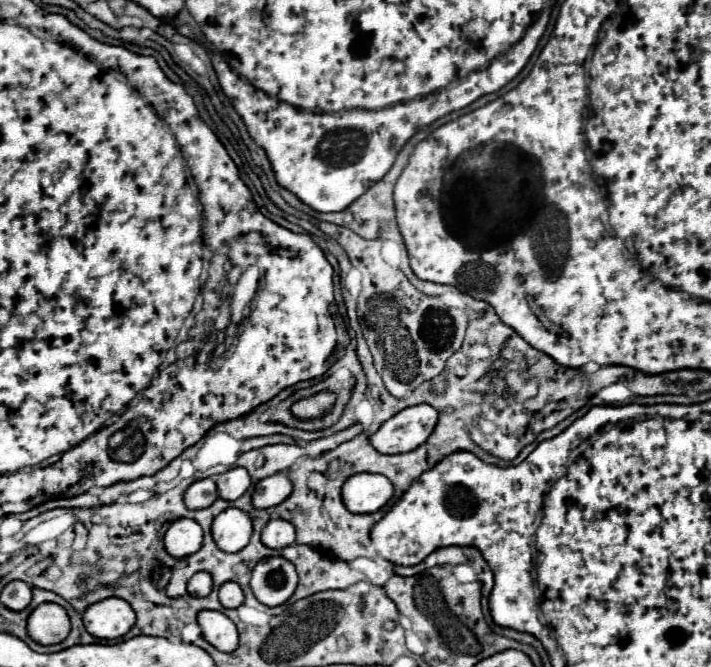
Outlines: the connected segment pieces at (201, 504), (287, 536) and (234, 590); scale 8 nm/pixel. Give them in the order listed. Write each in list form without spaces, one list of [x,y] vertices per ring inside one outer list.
[[[212,478],[198,480],[192,486],[188,486],[188,490],[184,492],[184,504],[188,510],[208,508],[216,498],[218,498],[218,490]]]
[[[276,518],[276,520],[270,520],[266,524],[266,528],[262,530],[262,542],[268,546],[268,548],[274,548],[274,550],[280,550],[280,548],[286,548],[290,544],[294,544],[296,540],[296,534],[294,534],[294,526],[282,518]]]
[[[226,582],[220,586],[220,604],[224,608],[238,608],[242,602],[244,602],[244,594],[242,594],[242,588],[236,584],[236,582]]]

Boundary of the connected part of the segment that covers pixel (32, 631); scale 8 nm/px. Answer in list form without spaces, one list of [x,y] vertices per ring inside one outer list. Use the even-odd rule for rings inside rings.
[[[40,604],[28,616],[28,634],[38,644],[58,644],[70,632],[70,620],[62,606]]]

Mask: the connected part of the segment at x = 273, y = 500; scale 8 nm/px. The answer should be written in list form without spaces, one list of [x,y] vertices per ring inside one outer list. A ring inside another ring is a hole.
[[[278,472],[274,476],[268,476],[260,480],[254,488],[252,494],[252,504],[254,508],[274,508],[282,504],[292,492],[292,482],[288,480],[286,472]]]

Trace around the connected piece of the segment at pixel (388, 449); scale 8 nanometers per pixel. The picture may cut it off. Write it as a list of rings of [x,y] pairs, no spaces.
[[[410,406],[386,420],[374,434],[368,436],[368,440],[382,454],[404,454],[424,444],[436,422],[438,412],[432,406]]]

